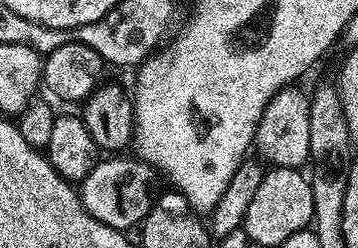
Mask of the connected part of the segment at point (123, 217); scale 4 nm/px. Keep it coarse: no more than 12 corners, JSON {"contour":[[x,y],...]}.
{"contour":[[99,159],[80,182],[92,218],[137,229],[152,207],[152,168]]}

